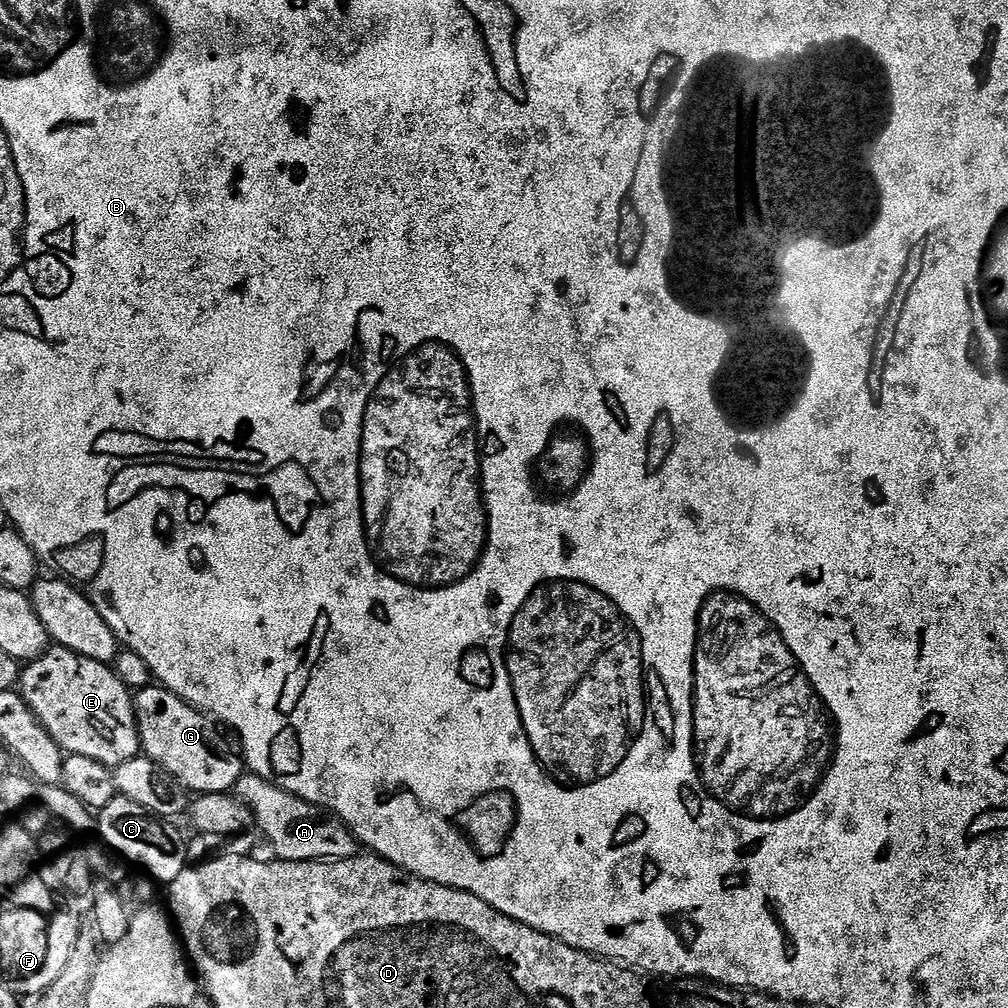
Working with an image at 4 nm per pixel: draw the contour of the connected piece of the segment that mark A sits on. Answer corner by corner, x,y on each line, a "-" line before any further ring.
245,774
241,776
234,789
235,795
239,796
245,804
251,808
256,817
258,828
266,835
272,836
272,840
281,848
283,859
286,860
345,860
357,855
358,841
352,831
348,829
348,824
341,818
329,812
327,808
319,808
317,804
306,802
298,798
293,792
287,792
270,780
263,780
261,776
255,774

